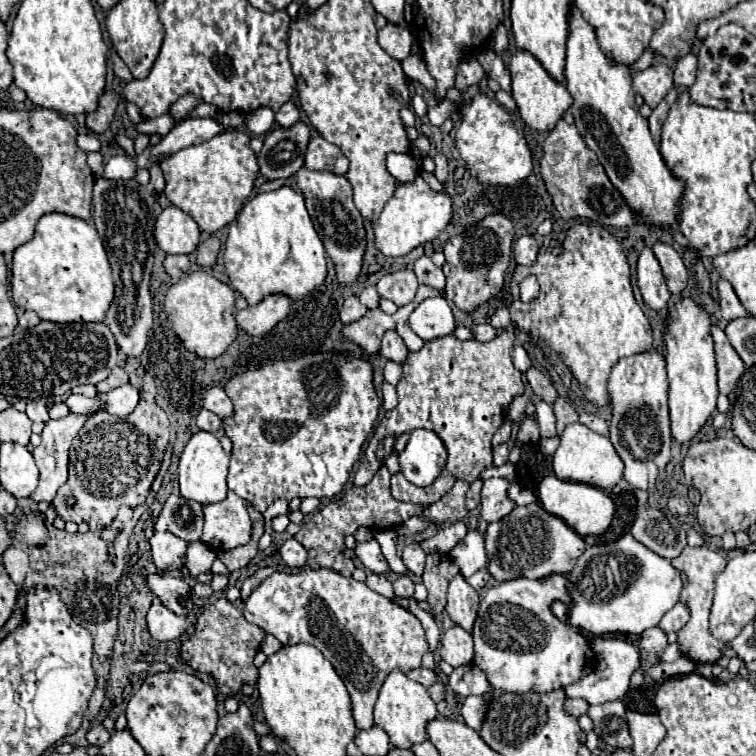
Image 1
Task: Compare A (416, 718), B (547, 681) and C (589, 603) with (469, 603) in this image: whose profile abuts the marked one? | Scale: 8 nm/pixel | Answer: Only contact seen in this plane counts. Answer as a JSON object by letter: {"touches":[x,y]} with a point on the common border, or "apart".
{"A":"apart","B":{"touches":[476,613]},"C":"apart"}

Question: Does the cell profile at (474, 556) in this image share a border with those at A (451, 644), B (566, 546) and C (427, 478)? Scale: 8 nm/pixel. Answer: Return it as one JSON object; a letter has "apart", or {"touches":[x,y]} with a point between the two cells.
{"A":"apart","B":{"touches":[484,548]},"C":"apart"}

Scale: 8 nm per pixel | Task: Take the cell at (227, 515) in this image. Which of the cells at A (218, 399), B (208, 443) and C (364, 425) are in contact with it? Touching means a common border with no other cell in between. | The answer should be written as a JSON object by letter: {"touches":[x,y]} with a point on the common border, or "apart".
{"A":"apart","B":{"touches":[217,501]},"C":{"touches":[239,495]}}

